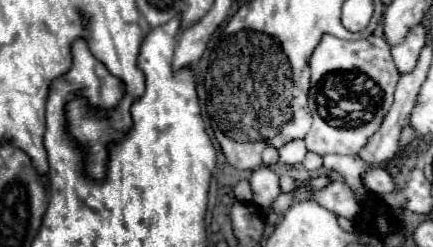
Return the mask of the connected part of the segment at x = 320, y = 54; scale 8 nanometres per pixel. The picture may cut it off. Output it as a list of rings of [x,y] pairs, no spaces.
[[[324,35],[310,57],[310,69],[312,81],[308,105],[314,121],[304,137],[308,151],[316,151],[318,155],[356,155],[368,137],[380,127],[392,105],[392,93],[398,81],[390,45],[376,35],[356,41]]]

